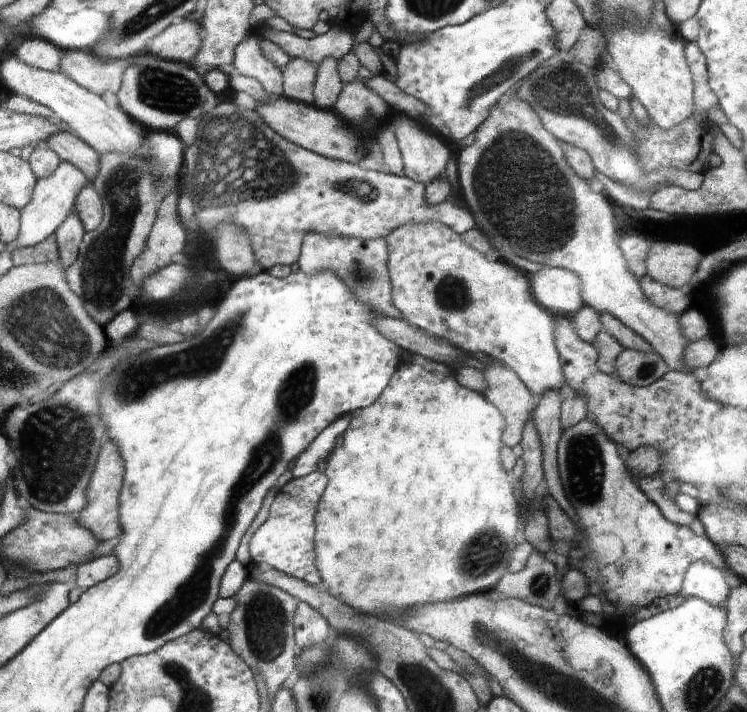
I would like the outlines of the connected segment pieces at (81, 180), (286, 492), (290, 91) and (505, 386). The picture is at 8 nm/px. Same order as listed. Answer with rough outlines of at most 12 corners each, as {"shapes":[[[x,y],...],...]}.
{"shapes":[[[63,162],[22,210],[19,239],[48,240],[75,212],[89,176]],[[316,470],[279,488],[249,542],[252,564],[314,586]],[[293,58],[283,70],[283,96],[315,106],[317,68]],[[508,366],[491,367],[484,396],[503,413],[514,448],[538,401]]]}

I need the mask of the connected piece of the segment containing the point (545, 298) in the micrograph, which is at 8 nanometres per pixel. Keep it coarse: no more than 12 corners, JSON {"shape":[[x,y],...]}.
{"shape":[[562,267],[532,278],[536,300],[572,318],[582,306],[580,277]]}

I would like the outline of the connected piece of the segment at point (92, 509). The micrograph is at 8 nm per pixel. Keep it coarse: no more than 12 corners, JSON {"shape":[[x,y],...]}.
{"shape":[[108,439],[78,520],[102,540],[124,536],[126,460]]}

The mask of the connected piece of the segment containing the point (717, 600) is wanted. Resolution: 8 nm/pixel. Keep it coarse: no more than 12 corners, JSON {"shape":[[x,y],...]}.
{"shape":[[696,561],[680,594],[724,607],[731,588],[719,568]]}

